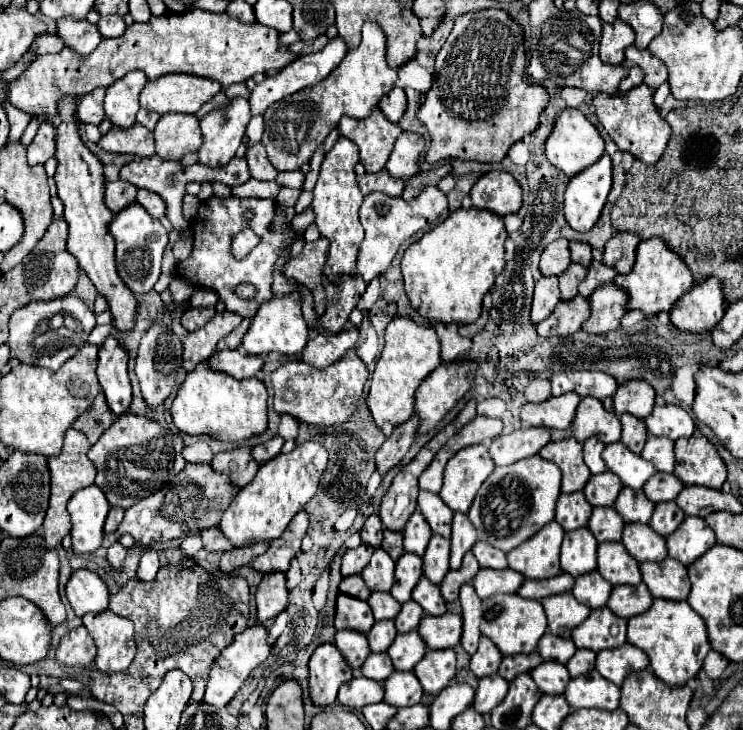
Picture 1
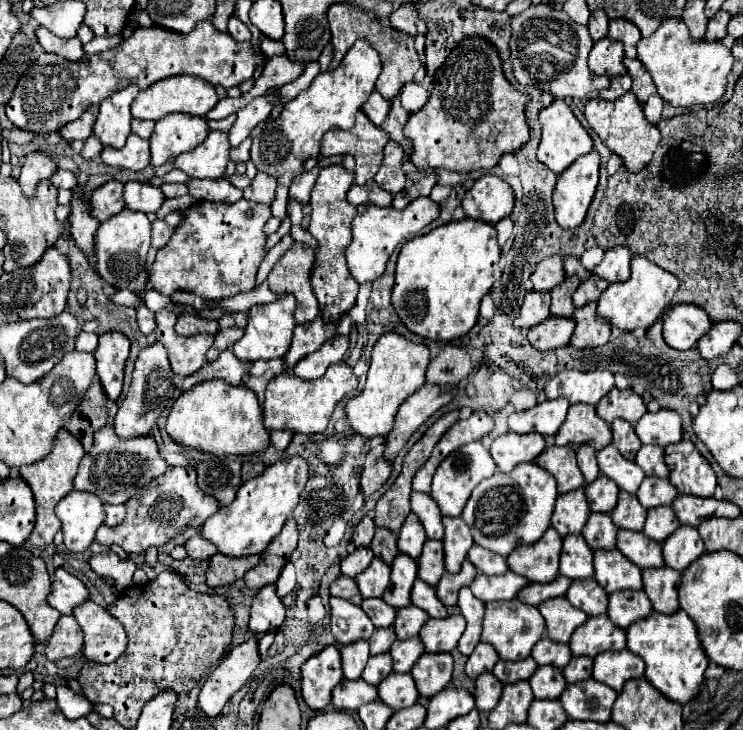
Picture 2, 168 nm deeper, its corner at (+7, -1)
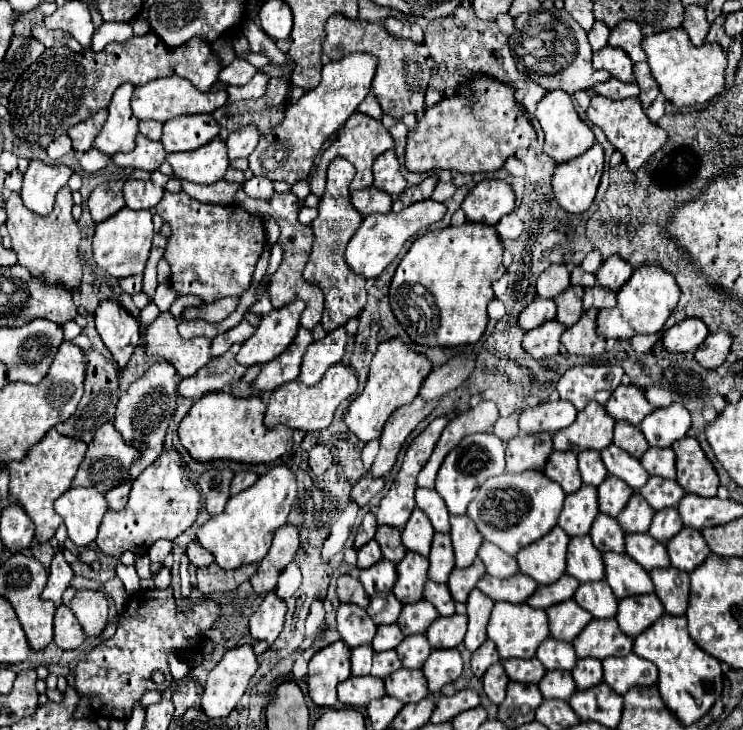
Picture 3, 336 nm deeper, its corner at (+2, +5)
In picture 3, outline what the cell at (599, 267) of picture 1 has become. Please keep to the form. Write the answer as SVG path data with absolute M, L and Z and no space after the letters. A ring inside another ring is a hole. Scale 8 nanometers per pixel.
M589 287L585 289L583 297L583 309L607 309L615 305L615 293L605 289L605 287Z

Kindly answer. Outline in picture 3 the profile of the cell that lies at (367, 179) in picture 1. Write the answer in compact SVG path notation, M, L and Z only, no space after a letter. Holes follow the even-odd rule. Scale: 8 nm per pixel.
M367 187L367 189L361 189L361 191L353 191L351 203L353 203L355 211L359 211L361 215L367 217L367 215L373 215L373 213L389 213L393 199L377 187Z

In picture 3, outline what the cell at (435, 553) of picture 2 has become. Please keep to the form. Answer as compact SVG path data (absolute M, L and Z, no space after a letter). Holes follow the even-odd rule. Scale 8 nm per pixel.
M435 533L431 553L429 553L429 579L435 583L447 583L449 573L455 567L451 537L445 533Z

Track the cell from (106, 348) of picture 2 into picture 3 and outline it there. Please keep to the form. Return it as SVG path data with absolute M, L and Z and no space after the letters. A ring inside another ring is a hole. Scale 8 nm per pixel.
M101 301L95 309L95 327L119 367L125 367L139 345L139 321L117 301Z

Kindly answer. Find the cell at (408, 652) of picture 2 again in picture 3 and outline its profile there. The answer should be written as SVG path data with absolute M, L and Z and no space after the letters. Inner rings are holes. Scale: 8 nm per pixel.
M409 635L397 647L397 655L407 669L421 669L431 653L431 645L425 635Z

